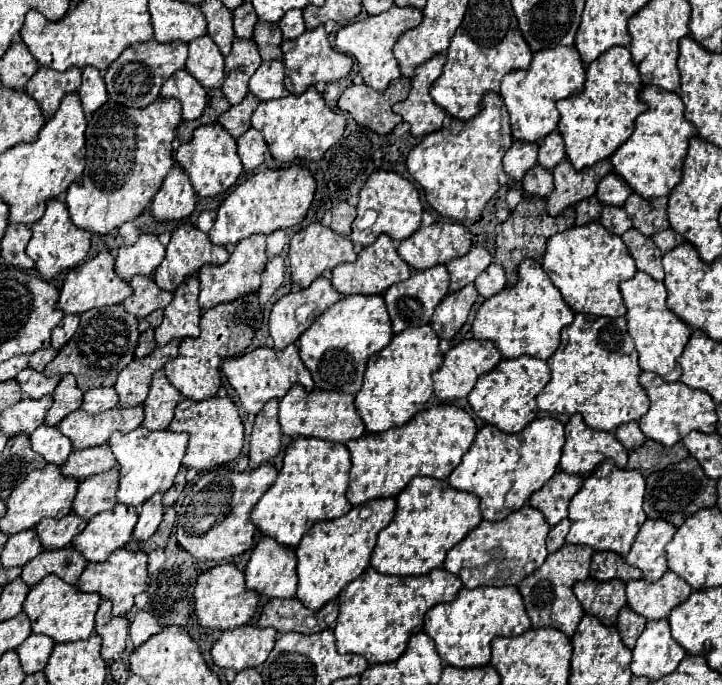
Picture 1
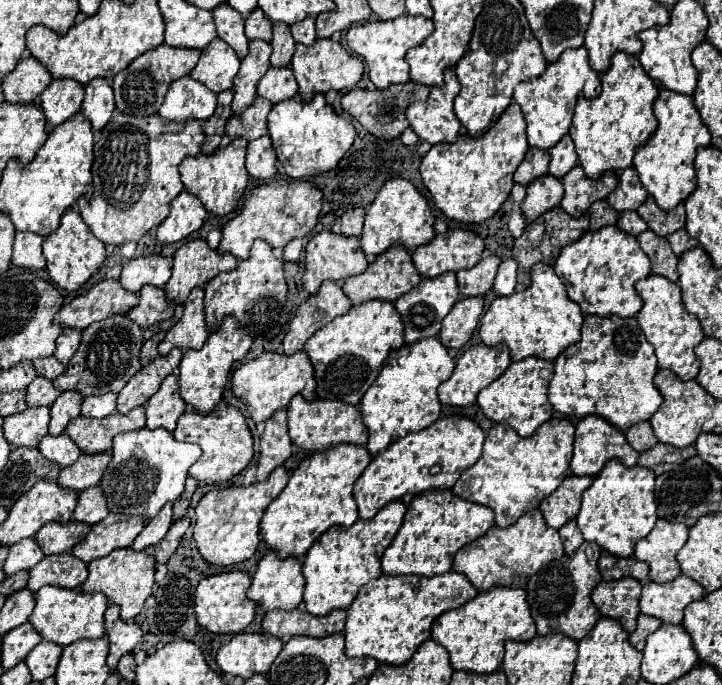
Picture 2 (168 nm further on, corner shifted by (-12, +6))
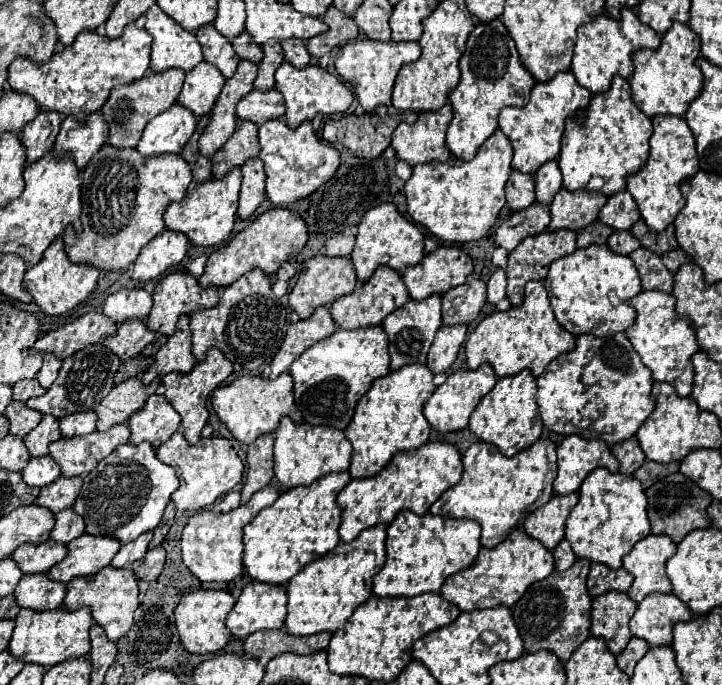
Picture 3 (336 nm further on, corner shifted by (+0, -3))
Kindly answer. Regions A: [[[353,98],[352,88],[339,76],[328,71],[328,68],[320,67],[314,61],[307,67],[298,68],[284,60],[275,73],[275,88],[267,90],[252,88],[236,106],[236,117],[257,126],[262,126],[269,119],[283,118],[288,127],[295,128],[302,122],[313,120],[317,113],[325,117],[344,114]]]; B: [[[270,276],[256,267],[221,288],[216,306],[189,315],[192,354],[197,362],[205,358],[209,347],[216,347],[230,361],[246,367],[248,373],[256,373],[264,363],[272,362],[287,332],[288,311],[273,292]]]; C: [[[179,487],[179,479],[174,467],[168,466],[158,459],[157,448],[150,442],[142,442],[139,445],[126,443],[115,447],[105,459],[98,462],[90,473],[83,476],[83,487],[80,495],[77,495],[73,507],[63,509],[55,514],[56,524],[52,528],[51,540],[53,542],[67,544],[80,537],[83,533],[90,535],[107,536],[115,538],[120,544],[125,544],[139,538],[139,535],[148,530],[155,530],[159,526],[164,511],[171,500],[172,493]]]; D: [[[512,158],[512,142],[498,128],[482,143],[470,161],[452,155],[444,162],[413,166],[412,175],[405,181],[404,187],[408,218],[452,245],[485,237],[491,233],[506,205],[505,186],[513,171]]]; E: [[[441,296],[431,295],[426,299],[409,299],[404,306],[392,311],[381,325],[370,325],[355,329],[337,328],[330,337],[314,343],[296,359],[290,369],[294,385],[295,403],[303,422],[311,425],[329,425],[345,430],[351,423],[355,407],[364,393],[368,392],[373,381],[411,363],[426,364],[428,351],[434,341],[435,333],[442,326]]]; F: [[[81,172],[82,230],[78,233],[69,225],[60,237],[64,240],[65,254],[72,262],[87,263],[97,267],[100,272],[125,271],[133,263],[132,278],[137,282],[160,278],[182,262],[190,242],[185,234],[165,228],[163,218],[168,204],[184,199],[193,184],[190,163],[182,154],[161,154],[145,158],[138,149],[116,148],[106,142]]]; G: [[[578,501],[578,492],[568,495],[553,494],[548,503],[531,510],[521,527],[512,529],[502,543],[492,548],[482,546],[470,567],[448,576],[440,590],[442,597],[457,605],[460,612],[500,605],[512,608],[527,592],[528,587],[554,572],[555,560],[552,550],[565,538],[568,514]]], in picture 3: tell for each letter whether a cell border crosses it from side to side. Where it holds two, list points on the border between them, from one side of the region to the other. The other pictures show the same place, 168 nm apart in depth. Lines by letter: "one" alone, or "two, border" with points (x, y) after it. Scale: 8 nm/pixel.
A: two, border (275, 87), (283, 98), (285, 107), (283, 117)
B: one
C: two, border (73, 507), (72, 509), (83, 519), (85, 531)
D: one
E: two, border (381, 325), (388, 341), (390, 369)
F: two, border (165, 228), (137, 254), (133, 263)
G: two, border (521, 525), (533, 538), (539, 540), (551, 552)

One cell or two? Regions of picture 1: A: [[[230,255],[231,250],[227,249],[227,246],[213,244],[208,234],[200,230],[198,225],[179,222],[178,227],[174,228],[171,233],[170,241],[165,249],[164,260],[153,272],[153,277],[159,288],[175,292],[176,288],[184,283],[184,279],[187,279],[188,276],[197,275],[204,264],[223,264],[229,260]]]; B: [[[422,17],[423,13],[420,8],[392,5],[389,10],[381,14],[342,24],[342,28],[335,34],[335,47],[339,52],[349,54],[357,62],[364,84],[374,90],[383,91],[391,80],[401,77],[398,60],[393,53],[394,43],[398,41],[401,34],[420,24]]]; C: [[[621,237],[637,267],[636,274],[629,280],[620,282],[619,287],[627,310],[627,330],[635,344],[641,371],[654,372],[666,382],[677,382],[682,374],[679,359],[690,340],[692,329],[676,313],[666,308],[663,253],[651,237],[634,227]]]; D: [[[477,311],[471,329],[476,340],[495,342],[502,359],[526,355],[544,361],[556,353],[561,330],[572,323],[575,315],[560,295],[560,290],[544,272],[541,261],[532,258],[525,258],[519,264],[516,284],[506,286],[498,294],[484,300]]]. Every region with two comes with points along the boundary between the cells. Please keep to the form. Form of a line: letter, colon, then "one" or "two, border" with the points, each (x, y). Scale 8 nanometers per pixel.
A: one
B: one
C: two, border (637, 271), (644, 271), (653, 279), (662, 281)
D: one

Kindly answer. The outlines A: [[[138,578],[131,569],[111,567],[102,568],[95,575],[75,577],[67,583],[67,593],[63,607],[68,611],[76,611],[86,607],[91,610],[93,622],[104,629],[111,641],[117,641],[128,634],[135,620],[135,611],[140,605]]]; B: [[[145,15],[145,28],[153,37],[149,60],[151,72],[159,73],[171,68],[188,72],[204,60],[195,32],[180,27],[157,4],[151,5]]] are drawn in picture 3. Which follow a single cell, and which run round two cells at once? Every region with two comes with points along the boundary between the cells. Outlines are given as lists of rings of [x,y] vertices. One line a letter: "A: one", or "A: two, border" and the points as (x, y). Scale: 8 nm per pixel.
A: one
B: one

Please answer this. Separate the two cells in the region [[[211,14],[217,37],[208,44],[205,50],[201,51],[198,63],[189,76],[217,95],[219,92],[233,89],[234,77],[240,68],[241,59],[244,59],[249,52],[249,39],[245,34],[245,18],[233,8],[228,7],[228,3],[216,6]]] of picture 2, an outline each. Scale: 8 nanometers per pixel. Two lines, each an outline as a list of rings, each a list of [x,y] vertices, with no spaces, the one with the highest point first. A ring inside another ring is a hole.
[[[228,3],[216,6],[211,14],[217,37],[234,49],[238,59],[244,59],[249,52],[249,39],[245,34],[245,18],[233,8],[228,7]]]
[[[216,37],[205,50],[189,76],[204,84],[214,94],[233,89],[234,77],[241,65],[241,59],[224,40]]]

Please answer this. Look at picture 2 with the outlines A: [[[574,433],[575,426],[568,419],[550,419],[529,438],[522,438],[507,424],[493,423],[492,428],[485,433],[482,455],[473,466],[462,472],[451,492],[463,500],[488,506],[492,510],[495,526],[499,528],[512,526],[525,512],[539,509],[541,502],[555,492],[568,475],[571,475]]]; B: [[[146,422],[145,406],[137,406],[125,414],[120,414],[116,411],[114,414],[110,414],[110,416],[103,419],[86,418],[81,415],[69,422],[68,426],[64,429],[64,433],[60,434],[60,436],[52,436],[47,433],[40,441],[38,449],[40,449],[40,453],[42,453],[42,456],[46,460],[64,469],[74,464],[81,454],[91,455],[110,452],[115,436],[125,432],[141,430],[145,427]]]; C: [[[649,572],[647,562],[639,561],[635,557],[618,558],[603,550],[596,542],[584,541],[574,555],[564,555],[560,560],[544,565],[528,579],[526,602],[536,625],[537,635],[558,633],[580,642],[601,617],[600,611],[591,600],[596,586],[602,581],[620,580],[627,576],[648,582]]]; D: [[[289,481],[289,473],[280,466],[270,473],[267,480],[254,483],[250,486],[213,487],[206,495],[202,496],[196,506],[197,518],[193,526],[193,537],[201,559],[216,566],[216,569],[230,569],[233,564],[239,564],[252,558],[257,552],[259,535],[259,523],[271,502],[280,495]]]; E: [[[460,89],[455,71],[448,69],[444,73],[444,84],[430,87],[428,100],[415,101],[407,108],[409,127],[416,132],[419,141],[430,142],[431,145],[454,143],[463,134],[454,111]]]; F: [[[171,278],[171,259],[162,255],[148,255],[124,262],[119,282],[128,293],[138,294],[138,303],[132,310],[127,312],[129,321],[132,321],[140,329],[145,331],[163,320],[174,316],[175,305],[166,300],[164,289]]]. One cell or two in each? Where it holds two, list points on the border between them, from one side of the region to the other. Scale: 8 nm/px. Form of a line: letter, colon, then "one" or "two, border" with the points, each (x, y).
A: one
B: two, border (62, 433), (69, 437), (81, 453)
C: two, border (603, 550), (597, 560), (597, 569), (603, 580)
D: one
E: one
F: two, border (162, 289), (155, 285), (146, 284), (138, 294)

